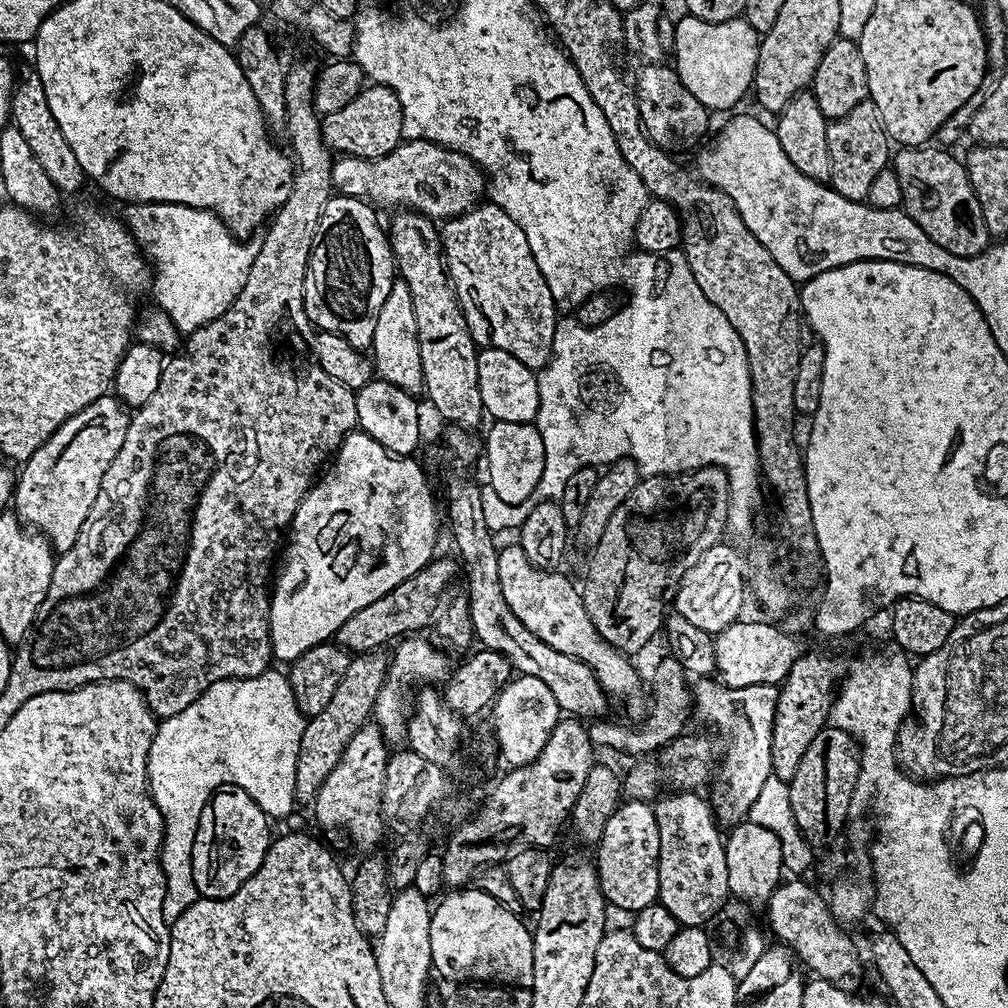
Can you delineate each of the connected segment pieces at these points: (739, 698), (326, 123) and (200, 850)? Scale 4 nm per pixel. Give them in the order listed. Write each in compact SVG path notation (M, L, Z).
M700 678L691 685L695 715L720 728L721 734L728 739L724 756L722 752L718 760L718 775L711 785L710 797L714 815L721 825L741 823L749 815L766 780L773 776L770 742L774 734L774 710L778 706L779 693L780 689L775 684L728 688L716 678Z
M369 83L358 94L358 98L354 98L354 102L342 106L342 110L334 110L334 114L323 116L320 129L322 138L333 153L360 156L364 160L382 158L404 140L398 94L381 84Z
M225 786L213 792L202 810L192 851L194 886L203 899L230 898L259 870L274 839L268 824L270 817L246 790Z

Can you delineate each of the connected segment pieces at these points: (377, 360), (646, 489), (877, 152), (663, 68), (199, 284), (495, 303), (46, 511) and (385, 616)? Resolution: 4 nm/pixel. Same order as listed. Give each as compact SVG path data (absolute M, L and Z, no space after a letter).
M401 278L393 280L390 294L386 294L386 302L382 302L382 310L378 310L370 359L379 379L399 388L423 389L422 354L418 350L418 322L414 322L414 298L410 298L410 286Z
M695 468L689 472L675 472L669 476L644 476L630 490L626 502L614 510L602 538L591 549L592 561L588 564L588 577L582 583L586 614L594 622L604 641L627 656L643 653L656 635L661 635L670 605L676 591L690 570L710 546L725 539L724 527L730 524L730 482L720 468Z
M870 98L858 102L858 106L850 110L850 114L842 114L842 118L829 123L826 142L830 146L832 167L830 187L851 200L867 201L874 177L882 174L882 170L890 164L890 141L888 132L884 129L882 114L878 114L878 106L874 106Z
M645 63L644 68L634 76L636 101L640 111L640 123L644 125L644 132L659 147L669 154L688 152L699 149L705 143L704 135L708 132L708 116L710 110L682 86L682 78L678 78L675 67L667 63Z
M146 202L145 204L123 205L122 219L128 233L136 239L136 245L144 253L154 275L150 285L151 295L156 295L155 303L174 322L181 334L187 334L214 322L238 298L250 266L256 257L257 245L233 236L219 218L205 208L195 208L185 204L170 202Z
M481 202L470 211L443 221L442 247L452 289L456 291L460 309L477 345L506 350L506 354L514 354L518 362L530 369L543 368L552 356L558 305L556 297L550 294L550 286L546 286L546 278L542 278L542 270L538 270L538 262L534 262L534 254L530 250L530 242L526 242L526 234L522 234L522 226L518 226L518 222L514 222L514 218L510 218L510 214L497 204Z
M115 395L98 398L78 414L74 414L28 460L14 480L14 511L25 525L48 539L57 553L70 550L78 542L78 530L98 498L102 474L110 470L114 454L126 442L129 413Z
M442 556L434 558L422 570L418 570L416 576L406 578L406 582L394 586L394 590L378 598L378 602L370 602L370 606L362 606L358 614L350 614L350 618L346 618L346 622L342 622L342 626L337 630L335 643L341 648L348 649L349 653L363 654L383 649L385 647L383 644L391 645L409 634L423 633L420 631L427 624L429 627L435 621L438 609L441 607L440 595L451 586L452 579L456 576L457 561Z

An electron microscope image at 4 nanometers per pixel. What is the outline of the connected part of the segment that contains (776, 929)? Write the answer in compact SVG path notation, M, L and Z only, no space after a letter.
M788 878L777 884L772 892L772 897L768 899L766 911L768 911L768 924L772 927L772 932L777 941L788 945L796 954L796 959L813 977L825 980L831 984L836 984L840 988L851 989L852 972L860 968L860 956L856 953L856 944L847 936L845 929L837 924L832 911L828 908L828 901L823 895L819 896L804 878Z

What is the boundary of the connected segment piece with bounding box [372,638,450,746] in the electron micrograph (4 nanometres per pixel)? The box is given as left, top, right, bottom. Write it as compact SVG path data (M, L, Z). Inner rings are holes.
M404 638L395 645L396 653L391 653L388 673L384 679L384 685L378 690L376 705L372 707L374 722L380 727L380 733L389 745L403 741L408 734L408 717L412 715L414 707L415 686L436 686L448 679L450 665L443 656L441 649L431 640L420 640L424 638Z

